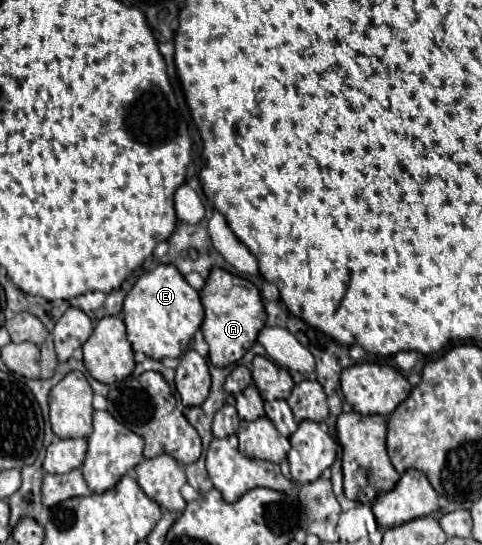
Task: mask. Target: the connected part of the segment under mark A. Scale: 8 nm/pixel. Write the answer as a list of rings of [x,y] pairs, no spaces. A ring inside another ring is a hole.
[[[212,268],[204,288],[200,290],[200,300],[206,312],[200,330],[210,346],[210,362],[218,368],[238,362],[246,354],[246,350],[256,342],[258,332],[266,324],[266,312],[260,290],[246,278],[234,276],[222,268]]]

